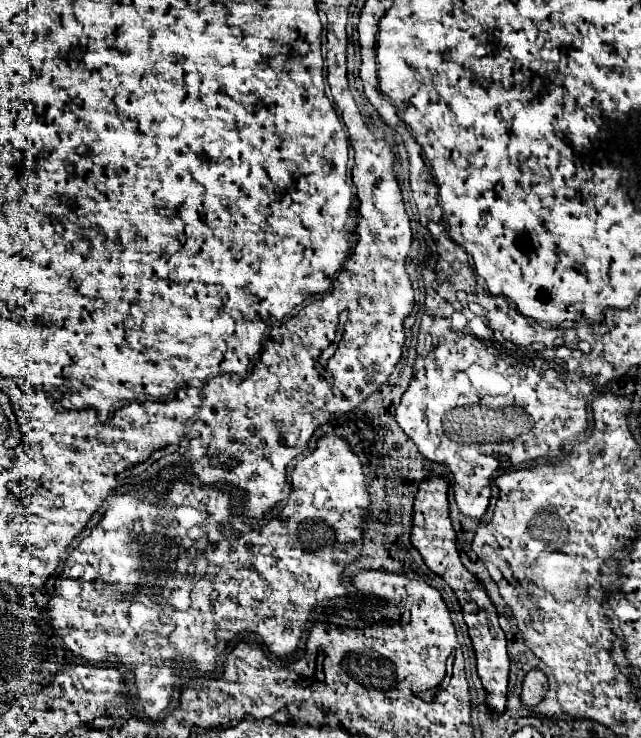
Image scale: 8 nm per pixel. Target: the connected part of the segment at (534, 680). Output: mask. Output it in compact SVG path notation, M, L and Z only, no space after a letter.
M532 669L524 677L524 687L522 687L522 703L528 707L538 705L548 691L548 677L540 669Z

